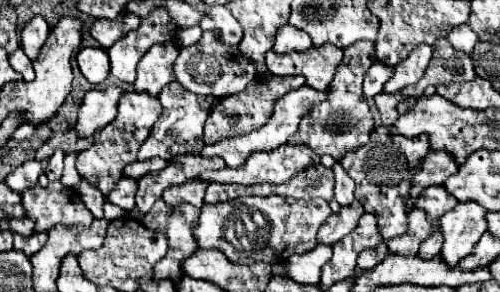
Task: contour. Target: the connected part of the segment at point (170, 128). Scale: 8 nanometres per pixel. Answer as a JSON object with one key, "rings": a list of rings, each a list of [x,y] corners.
{"rings":[[[177,81],[169,83],[163,87],[163,91],[159,93],[159,101],[163,105],[163,113],[157,119],[157,123],[153,125],[149,137],[141,143],[139,153],[137,153],[137,161],[145,161],[151,157],[161,157],[165,161],[173,161],[179,155],[199,155],[203,145],[203,125],[211,113],[211,109],[215,107],[215,103],[219,103],[221,99],[217,97],[201,97],[201,95],[193,95],[189,91],[185,91],[181,85],[177,85]]]}

